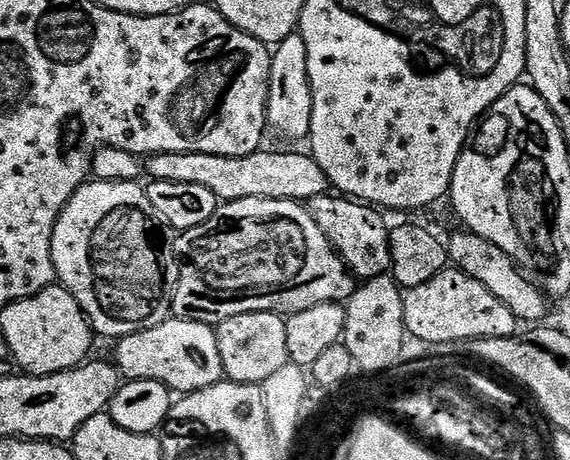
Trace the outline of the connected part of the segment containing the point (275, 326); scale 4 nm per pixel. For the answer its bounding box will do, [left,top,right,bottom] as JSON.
[215,311,289,386]

